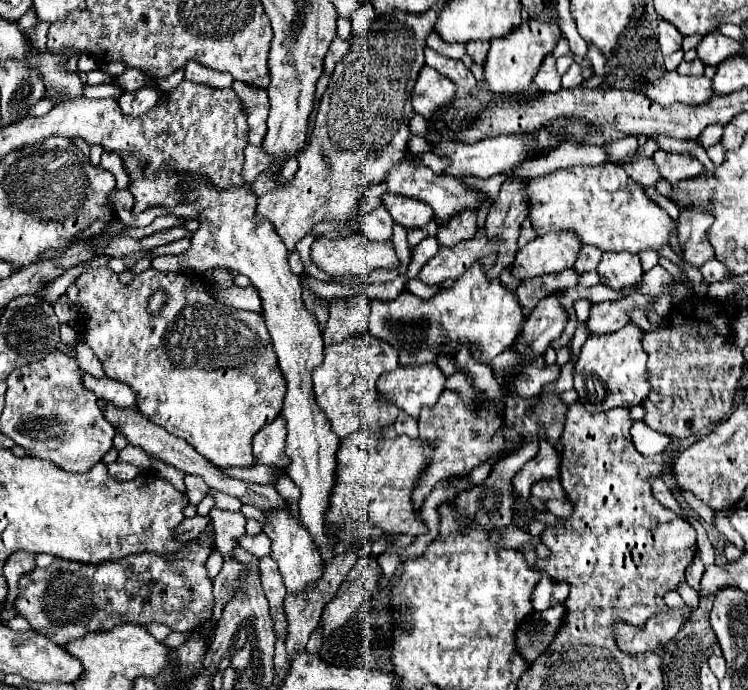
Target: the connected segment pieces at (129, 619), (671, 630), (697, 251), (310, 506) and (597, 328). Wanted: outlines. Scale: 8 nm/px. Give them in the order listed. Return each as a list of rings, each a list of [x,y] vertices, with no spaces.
[[[210,519],[210,527],[178,553],[164,557],[140,553],[114,563],[102,563],[100,579],[96,577],[96,565],[54,559],[48,569],[36,567],[32,573],[22,575],[16,609],[30,621],[36,633],[48,637],[56,645],[66,645],[66,641],[96,631],[108,631],[122,623],[148,625],[156,621],[168,625],[176,633],[186,633],[212,617],[212,581],[206,571],[212,545],[214,527]]]
[[[688,607],[686,613],[682,613],[680,609],[668,609],[650,619],[644,629],[630,627],[626,623],[616,623],[614,631],[618,635],[618,645],[626,653],[652,651],[658,645],[668,643],[682,629],[688,615],[690,615]]]
[[[682,209],[678,219],[678,239],[684,247],[684,261],[694,267],[702,267],[714,257],[710,243],[706,241],[706,229],[714,223],[712,215],[706,211]]]
[[[247,145],[244,150],[243,179],[246,185],[240,189],[218,191],[214,185],[206,187],[202,183],[190,183],[190,193],[196,197],[196,205],[202,207],[200,229],[192,237],[188,251],[178,255],[162,255],[150,261],[150,267],[156,271],[176,271],[176,273],[204,273],[212,267],[224,267],[236,273],[246,275],[252,285],[258,289],[262,299],[262,317],[274,341],[274,351],[278,353],[280,371],[286,379],[286,399],[280,411],[280,417],[288,423],[288,437],[284,453],[290,457],[286,473],[300,487],[302,497],[298,501],[300,519],[310,531],[314,545],[318,547],[322,559],[330,559],[330,547],[334,547],[334,537],[326,531],[326,505],[330,501],[330,491],[336,483],[336,449],[340,445],[338,435],[334,435],[330,423],[322,415],[314,393],[312,393],[312,371],[322,363],[324,343],[318,321],[312,313],[306,311],[302,303],[300,277],[296,277],[288,267],[288,251],[282,239],[278,239],[270,223],[256,227],[256,197],[250,193],[248,185],[254,181],[266,167],[270,157],[262,147]]]
[[[632,293],[620,301],[594,303],[590,309],[590,317],[586,321],[588,335],[608,335],[622,329],[630,321],[632,309],[652,311],[654,297],[646,297],[642,293]]]

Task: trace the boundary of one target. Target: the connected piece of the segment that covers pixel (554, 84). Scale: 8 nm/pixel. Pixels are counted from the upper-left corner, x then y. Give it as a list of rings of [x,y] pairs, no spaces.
[[[548,55],[542,61],[542,67],[538,69],[534,83],[538,85],[540,91],[552,91],[554,93],[554,91],[560,89],[560,75],[556,71],[556,59],[552,55]]]

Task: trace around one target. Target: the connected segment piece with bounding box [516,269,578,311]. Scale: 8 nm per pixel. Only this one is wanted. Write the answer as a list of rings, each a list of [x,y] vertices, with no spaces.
[[[568,269],[558,275],[542,275],[536,279],[526,279],[516,289],[516,297],[522,309],[532,311],[538,305],[538,301],[544,299],[544,295],[552,295],[552,291],[562,291],[574,285],[578,285],[578,273],[574,269]]]

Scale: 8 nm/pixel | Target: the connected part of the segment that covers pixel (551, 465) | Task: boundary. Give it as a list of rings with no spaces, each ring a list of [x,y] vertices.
[[[540,441],[540,453],[536,459],[528,461],[512,479],[514,491],[522,497],[530,497],[530,487],[540,479],[552,479],[560,475],[560,457],[554,447],[546,441]]]

